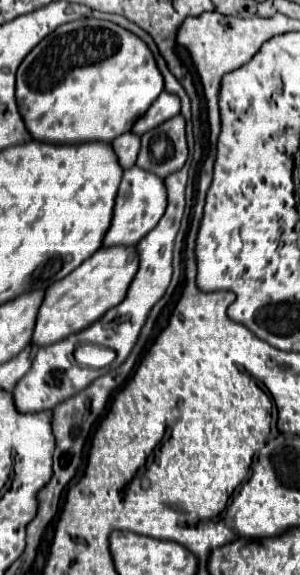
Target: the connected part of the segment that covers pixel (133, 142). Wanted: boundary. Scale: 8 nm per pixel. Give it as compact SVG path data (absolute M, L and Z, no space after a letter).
M125 132L123 136L115 138L111 144L113 144L113 150L119 158L119 164L123 168L131 168L135 166L135 156L139 156L139 140L141 136L139 134L133 134L133 132Z

